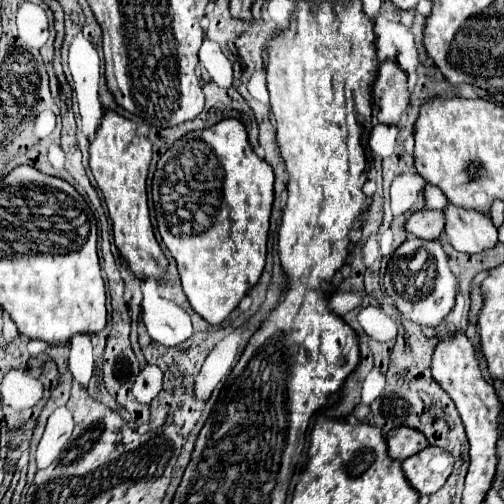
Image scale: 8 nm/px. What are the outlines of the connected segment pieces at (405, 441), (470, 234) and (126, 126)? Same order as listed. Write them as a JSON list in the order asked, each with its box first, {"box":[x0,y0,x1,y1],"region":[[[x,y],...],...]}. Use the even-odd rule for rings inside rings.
[{"box":[386,426,428,462],"region":[[[400,426],[400,428],[394,428],[392,432],[388,432],[386,444],[388,444],[388,456],[392,460],[402,462],[402,460],[418,454],[420,450],[424,450],[428,446],[428,440],[422,436],[422,432],[416,432],[408,426]]]},{"box":[446,204,498,254],"region":[[[448,204],[446,214],[446,236],[450,238],[454,250],[464,254],[480,254],[494,248],[498,242],[498,232],[492,220],[476,210],[456,208]]]},{"box":[90,112,168,280],"region":[[[104,112],[96,138],[90,144],[90,170],[100,192],[104,194],[120,256],[128,262],[138,280],[160,280],[168,268],[168,258],[156,242],[146,196],[146,176],[152,160],[152,144],[146,136],[138,136],[136,128],[136,122],[126,120],[114,112]]]}]

